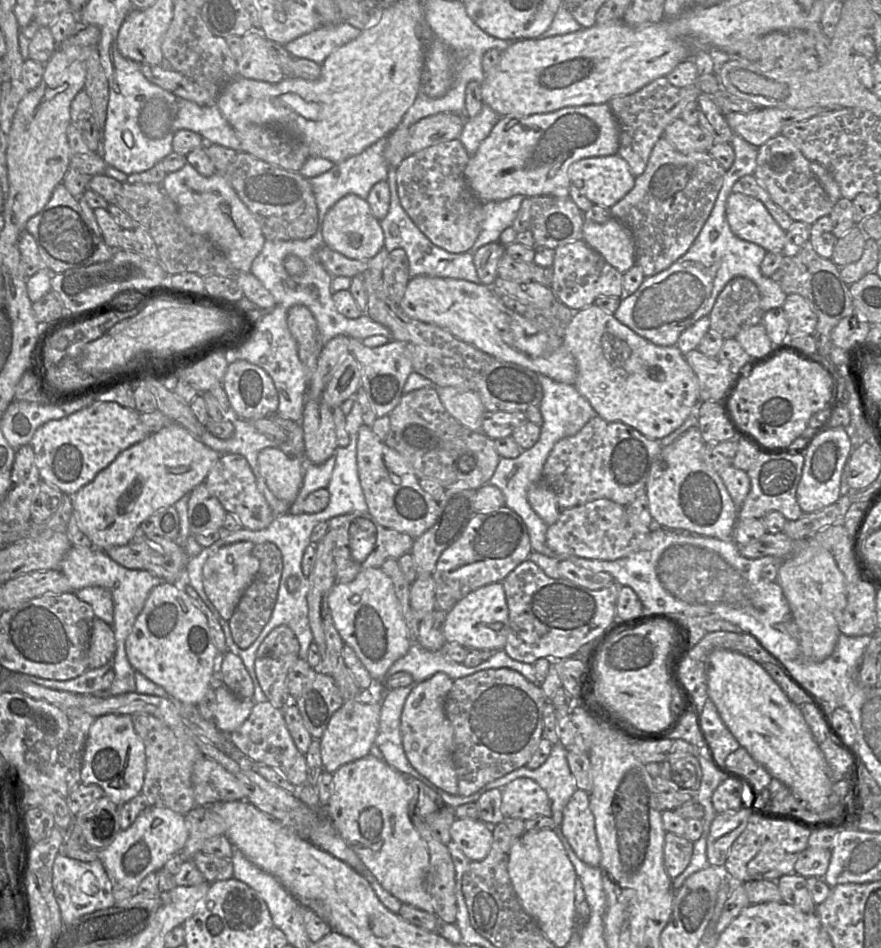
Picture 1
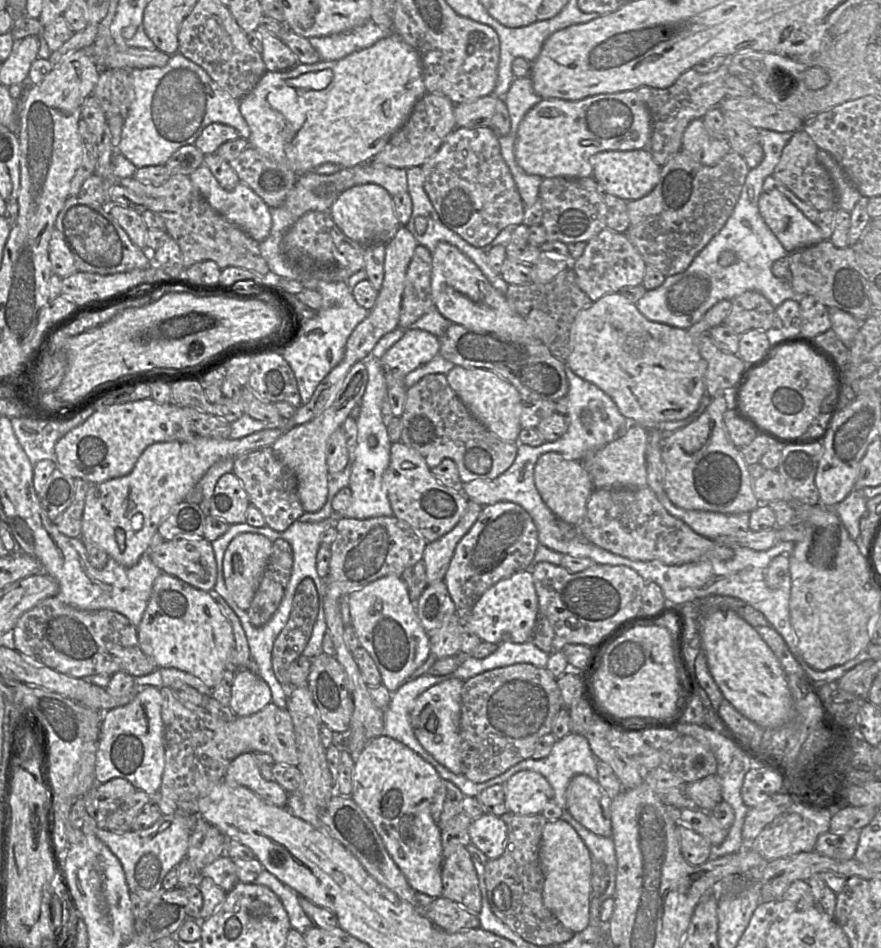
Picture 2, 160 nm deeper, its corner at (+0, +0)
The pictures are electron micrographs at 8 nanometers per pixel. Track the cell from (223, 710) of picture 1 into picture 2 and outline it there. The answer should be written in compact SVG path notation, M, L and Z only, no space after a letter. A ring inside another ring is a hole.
M244 668L237 671L228 704L236 716L255 714L271 702L271 689L262 677Z

